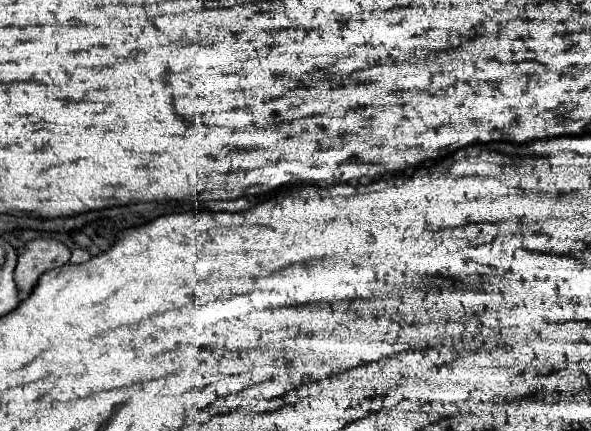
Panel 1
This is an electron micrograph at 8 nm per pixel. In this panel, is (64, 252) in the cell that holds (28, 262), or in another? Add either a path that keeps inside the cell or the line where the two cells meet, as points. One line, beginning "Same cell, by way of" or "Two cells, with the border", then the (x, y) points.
Same cell, by way of (52, 254)

